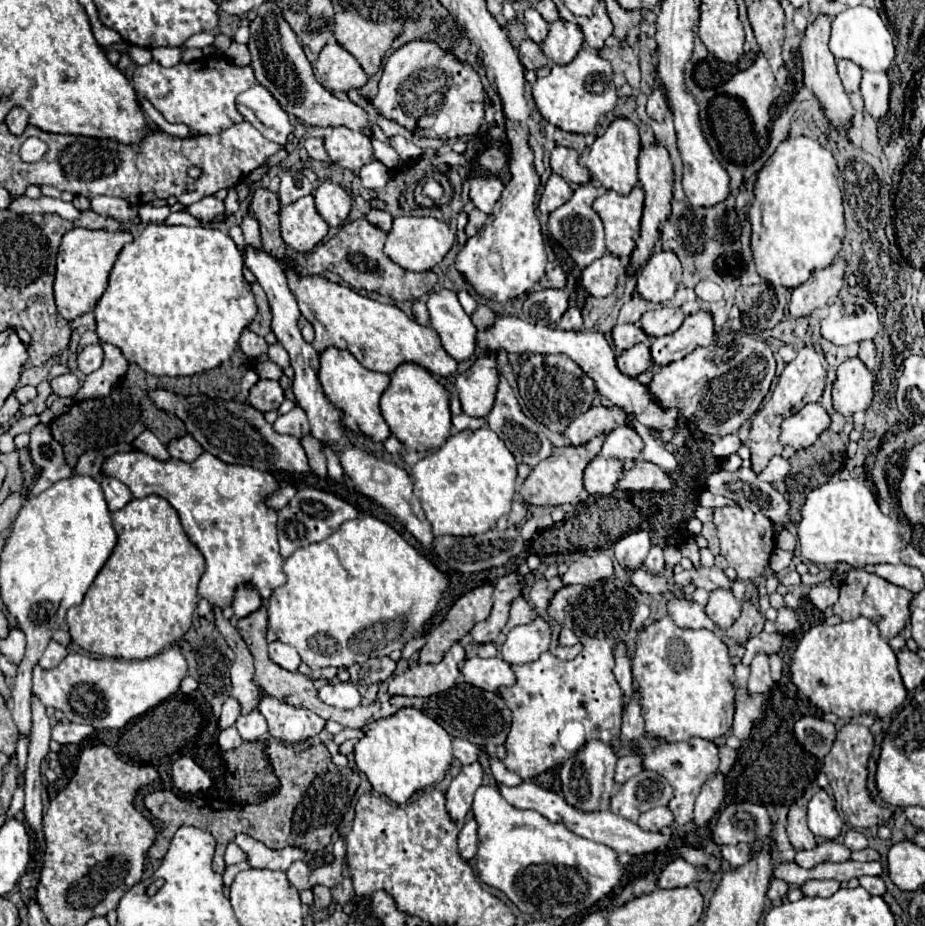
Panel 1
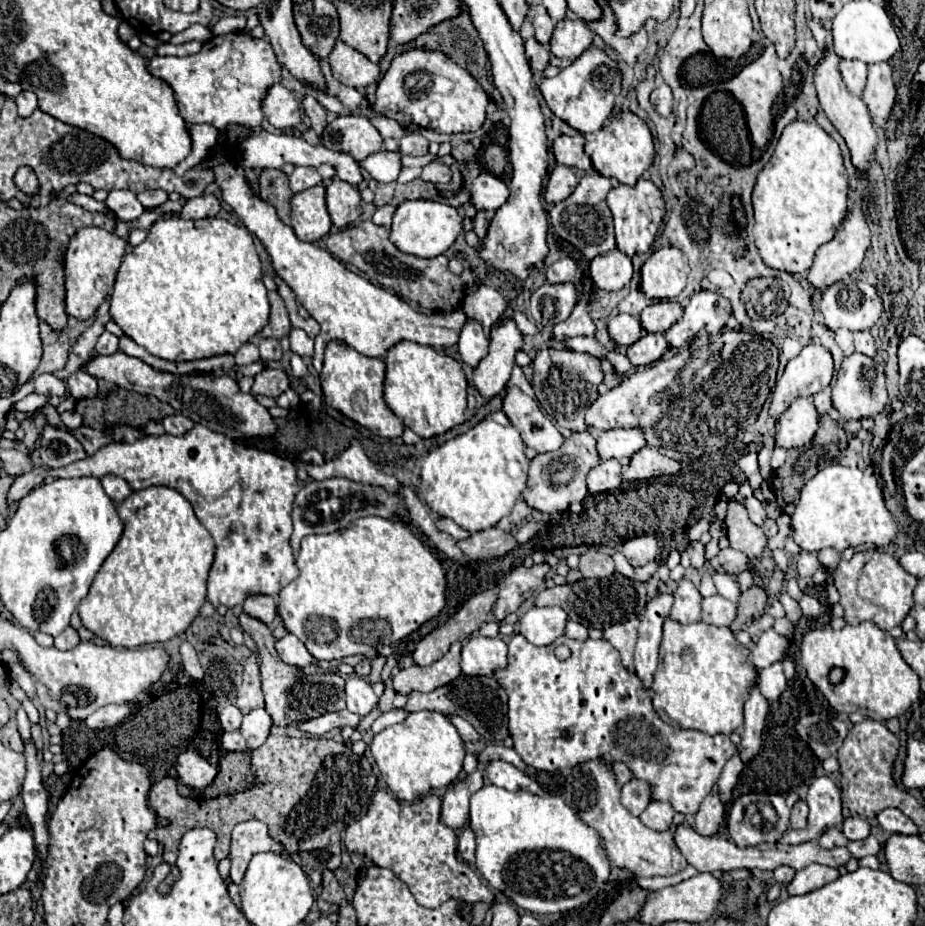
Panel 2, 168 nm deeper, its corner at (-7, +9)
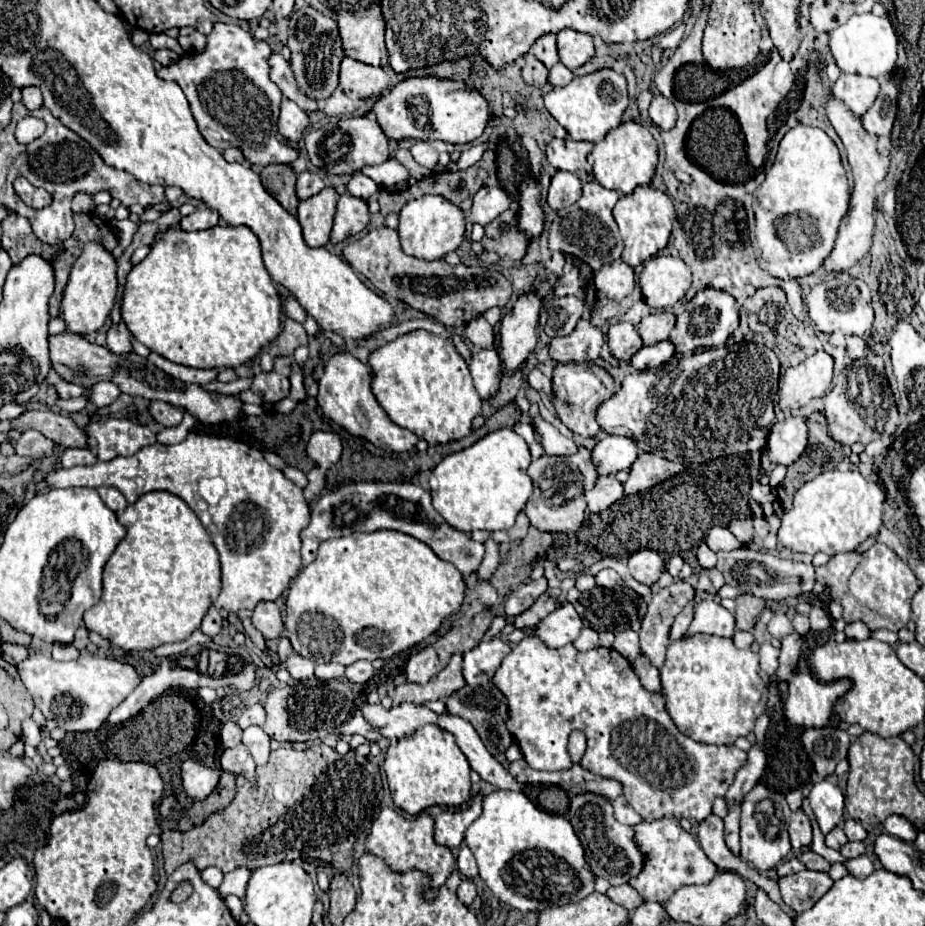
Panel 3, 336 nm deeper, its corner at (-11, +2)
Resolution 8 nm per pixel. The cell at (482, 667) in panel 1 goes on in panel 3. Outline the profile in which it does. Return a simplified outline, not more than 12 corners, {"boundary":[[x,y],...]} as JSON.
{"boundary":[[501,637],[463,655],[467,685],[491,681],[509,653]]}

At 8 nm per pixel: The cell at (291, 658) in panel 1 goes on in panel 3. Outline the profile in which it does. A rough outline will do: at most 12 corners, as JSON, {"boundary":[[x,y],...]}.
{"boundary":[[291,653],[285,669],[293,679],[313,677],[315,663]]}

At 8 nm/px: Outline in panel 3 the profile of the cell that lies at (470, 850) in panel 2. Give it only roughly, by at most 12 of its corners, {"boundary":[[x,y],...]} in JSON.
{"boundary":[[463,843],[457,867],[463,877],[477,875],[477,863],[471,849]]}

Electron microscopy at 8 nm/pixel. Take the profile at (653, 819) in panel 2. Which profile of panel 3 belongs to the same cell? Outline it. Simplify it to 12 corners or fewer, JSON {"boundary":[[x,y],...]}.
{"boundary":[[675,817],[635,825],[645,853],[629,881],[663,905],[707,885],[717,867]]}

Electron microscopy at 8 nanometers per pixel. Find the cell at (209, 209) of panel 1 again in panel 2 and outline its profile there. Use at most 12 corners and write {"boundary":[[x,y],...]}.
{"boundary":[[213,194],[191,198],[181,218],[199,220],[217,216],[221,210]]}

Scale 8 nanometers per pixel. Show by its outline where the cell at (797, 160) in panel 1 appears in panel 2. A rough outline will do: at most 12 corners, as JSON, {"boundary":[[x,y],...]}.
{"boundary":[[791,122],[753,188],[755,244],[803,274],[847,214],[839,144]]}

